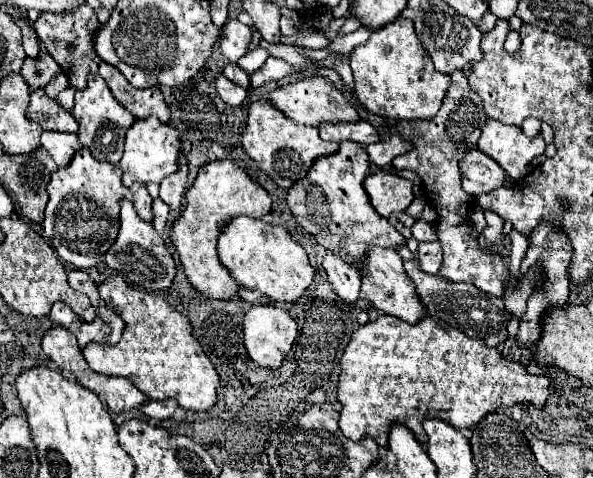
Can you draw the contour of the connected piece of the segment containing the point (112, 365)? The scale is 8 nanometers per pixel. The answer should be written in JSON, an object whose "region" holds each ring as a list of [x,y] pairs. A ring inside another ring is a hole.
{"region":[[[111,277],[105,283],[99,285],[101,299],[115,311],[119,317],[125,321],[125,331],[119,341],[119,345],[109,347],[109,345],[87,345],[83,349],[83,357],[89,365],[91,371],[101,373],[101,375],[119,375],[127,377],[133,381],[133,385],[145,393],[153,401],[163,401],[163,399],[175,399],[179,407],[185,411],[207,411],[211,409],[211,403],[217,401],[217,387],[219,387],[219,375],[213,367],[213,363],[207,359],[203,353],[201,345],[197,339],[191,335],[191,325],[185,315],[179,311],[171,309],[161,295],[147,293],[143,289],[135,289],[127,285],[121,277]]]}

